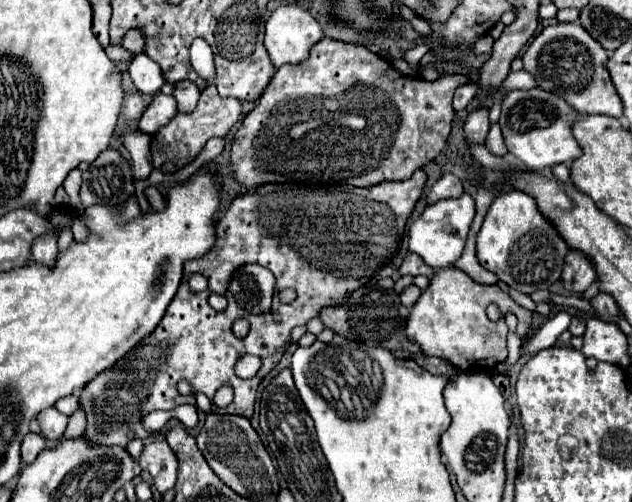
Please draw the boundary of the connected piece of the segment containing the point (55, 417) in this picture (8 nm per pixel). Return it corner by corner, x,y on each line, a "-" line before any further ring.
54,406
52,408
46,408
38,414
38,424
42,428
42,434
46,440
60,440
64,430
66,430
66,424
68,424
68,416
60,414

